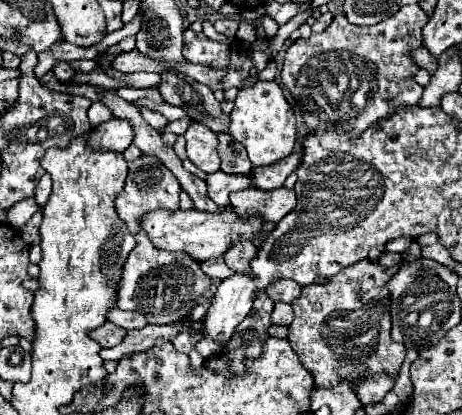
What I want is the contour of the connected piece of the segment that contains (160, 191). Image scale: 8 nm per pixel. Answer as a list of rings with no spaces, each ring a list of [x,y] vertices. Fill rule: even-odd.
[[[142,155],[140,159],[128,163],[128,179],[126,179],[124,191],[116,197],[116,211],[118,211],[120,219],[126,221],[128,231],[130,231],[132,235],[136,235],[138,231],[142,231],[140,219],[142,219],[146,213],[156,211],[156,209],[176,211],[178,205],[180,205],[178,193],[180,193],[178,179],[176,179],[160,161],[154,161],[154,157]]]

